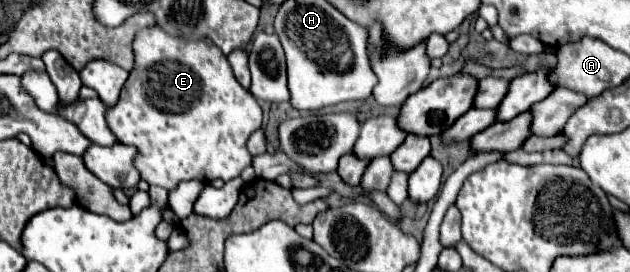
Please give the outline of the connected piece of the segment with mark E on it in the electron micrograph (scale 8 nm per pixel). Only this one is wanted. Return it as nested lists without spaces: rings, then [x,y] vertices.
[[[155,26],[139,32],[133,48],[135,68],[123,86],[119,104],[107,110],[107,124],[121,144],[139,148],[135,166],[139,168],[141,178],[153,186],[171,190],[181,180],[211,182],[221,178],[223,182],[229,182],[251,166],[253,156],[247,150],[247,140],[261,128],[261,106],[255,96],[237,82],[227,56],[221,54],[209,40],[177,40],[159,32]]]

